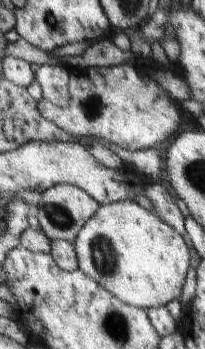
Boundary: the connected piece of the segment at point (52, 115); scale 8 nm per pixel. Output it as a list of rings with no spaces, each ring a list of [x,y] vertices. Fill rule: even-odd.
[[[136,60],[136,63],[114,67],[71,68],[70,103],[65,106],[53,104],[47,99],[39,101],[41,115],[55,125],[69,131],[81,140],[94,137],[114,146],[117,150],[137,151],[157,148],[171,143],[179,134],[183,115],[181,107],[169,96],[167,89],[155,81],[151,73],[160,70],[156,64]]]

